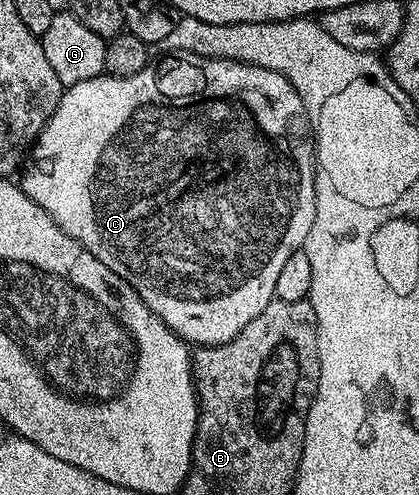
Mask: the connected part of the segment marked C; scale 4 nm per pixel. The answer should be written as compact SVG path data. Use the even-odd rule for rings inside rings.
M181 52L162 56L162 59L158 63L156 62L147 64L140 72L136 72L136 76L128 76L127 78L103 76L92 80L80 80L80 84L65 87L62 91L60 104L56 104L56 112L52 112L48 124L39 132L38 141L34 143L25 159L20 185L33 202L40 204L40 208L44 208L44 212L48 212L48 216L52 216L52 220L65 234L72 236L72 240L76 240L84 248L88 248L88 252L92 252L92 256L96 256L96 260L100 260L100 264L108 264L108 268L112 268L112 272L116 272L116 276L120 276L125 282L132 284L132 288L138 293L140 300L144 300L144 304L148 304L150 311L173 334L178 335L183 342L193 344L195 347L219 346L235 338L244 328L244 324L252 324L252 320L256 320L256 316L260 316L260 312L264 312L264 308L268 308L268 304L275 299L276 280L279 278L280 271L283 270L288 256L292 256L292 252L305 247L306 237L312 228L312 220L316 220L316 192L319 189L316 185L316 155L312 127L310 118L306 115L304 100L300 100L296 88L292 88L292 84L288 84L288 80L284 80L284 76L280 76L280 72L272 72L268 68L260 68L259 66L250 66L247 62L233 62L227 58L205 58Z

